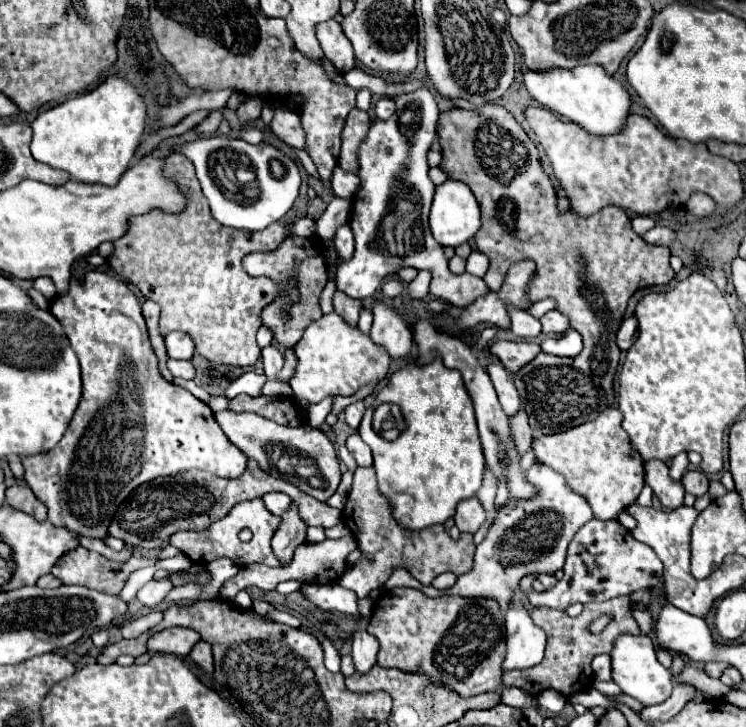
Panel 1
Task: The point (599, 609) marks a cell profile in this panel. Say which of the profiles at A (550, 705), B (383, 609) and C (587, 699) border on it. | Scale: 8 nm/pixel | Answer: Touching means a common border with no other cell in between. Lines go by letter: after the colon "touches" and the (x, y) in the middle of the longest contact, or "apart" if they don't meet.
A: touches (554, 690)
B: touches (501, 678)
C: touches (580, 690)

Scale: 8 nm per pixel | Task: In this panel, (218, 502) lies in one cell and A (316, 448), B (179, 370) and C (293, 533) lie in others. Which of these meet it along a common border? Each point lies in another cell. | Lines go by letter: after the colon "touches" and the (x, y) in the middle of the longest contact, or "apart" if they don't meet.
A: touches (306, 493)
B: apart
C: touches (299, 512)

